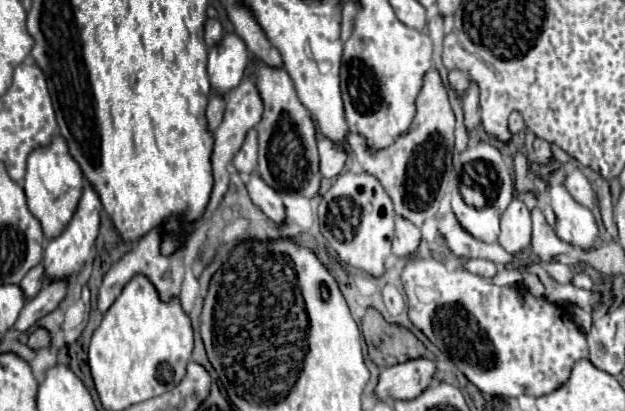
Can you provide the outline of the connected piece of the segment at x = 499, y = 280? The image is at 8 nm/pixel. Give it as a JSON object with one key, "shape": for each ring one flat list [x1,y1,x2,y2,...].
{"shape":[[516,268,500,270,500,272,492,278,492,282,498,284,498,286,518,286,520,280,522,280,522,274,520,274,520,270,516,270]]}

